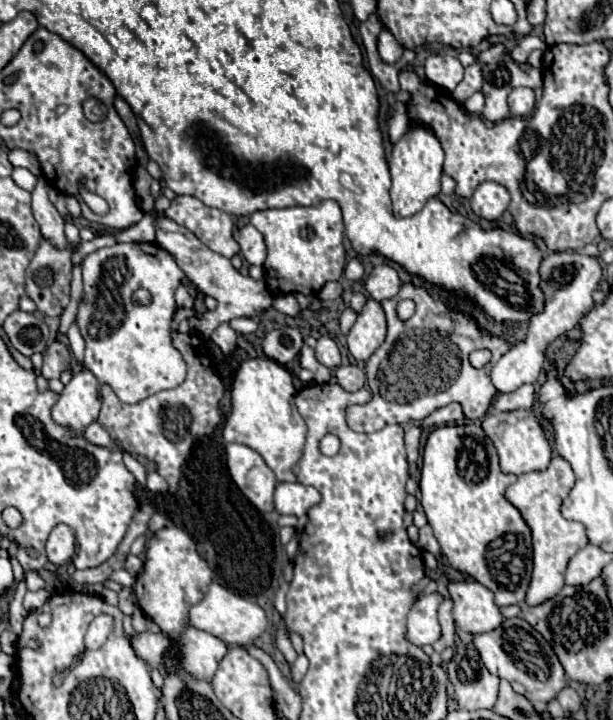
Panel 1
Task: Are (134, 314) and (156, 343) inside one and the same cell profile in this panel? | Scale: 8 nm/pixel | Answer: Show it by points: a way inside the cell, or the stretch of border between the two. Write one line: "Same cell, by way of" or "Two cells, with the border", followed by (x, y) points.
Same cell, by way of (131, 329)

